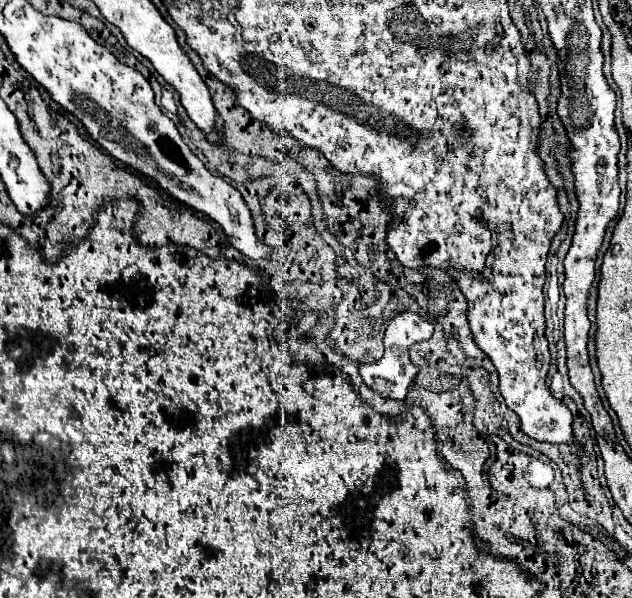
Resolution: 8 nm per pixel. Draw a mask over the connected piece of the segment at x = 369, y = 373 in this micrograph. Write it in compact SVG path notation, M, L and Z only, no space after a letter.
M414 312L396 314L388 322L388 328L386 328L386 334L384 334L384 356L378 362L372 362L372 364L360 364L360 374L362 374L362 380L366 382L366 386L372 388L374 392L378 392L380 396L404 400L408 386L414 382L414 376L416 376L416 374L402 374L402 372L412 370L412 364L410 364L410 358L408 358L408 348L416 342L430 340L432 334L434 334L434 326L430 322L426 322L424 318L420 318L418 314L414 314Z

